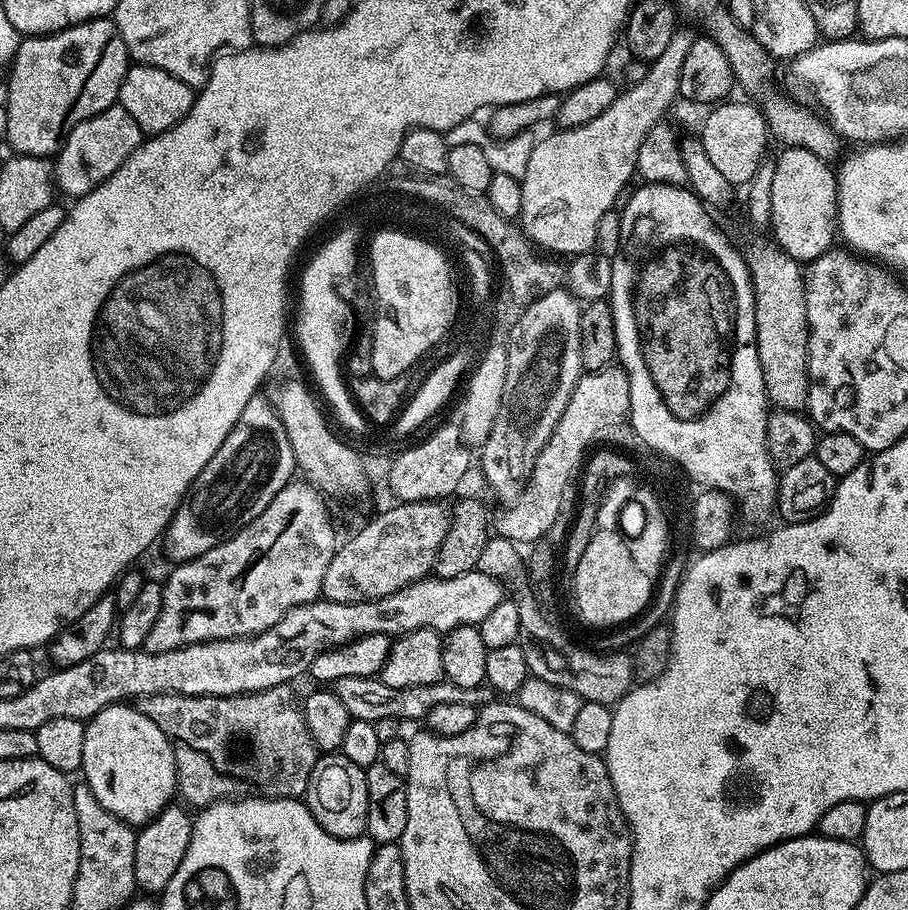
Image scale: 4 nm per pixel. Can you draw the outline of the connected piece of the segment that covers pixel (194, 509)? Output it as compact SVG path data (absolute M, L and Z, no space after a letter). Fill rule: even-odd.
M257 394L250 398L250 402L246 402L246 410L238 414L238 422L234 422L230 434L226 434L226 442L222 442L218 450L214 450L214 458L206 462L206 466L198 474L196 481L190 485L184 500L168 523L162 545L164 544L168 550L172 562L184 564L206 554L206 550L214 550L214 546L227 540L233 532L245 528L251 520L258 518L258 514L262 514L262 510L270 506L274 494L278 494L278 490L285 488L293 479L292 472L295 473L297 467L290 438L286 438L286 430L273 411L271 403L262 397L263 395Z

